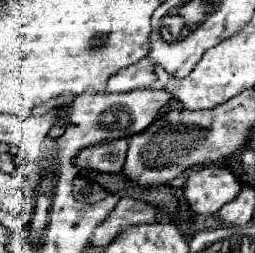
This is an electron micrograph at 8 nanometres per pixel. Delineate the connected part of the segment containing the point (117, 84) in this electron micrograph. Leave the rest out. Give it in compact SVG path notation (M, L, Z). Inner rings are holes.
M142 58L136 66L124 68L118 74L114 74L108 80L104 92L110 92L110 94L126 94L126 92L132 92L136 88L146 88L154 80L156 80L154 66L150 64L148 58Z

